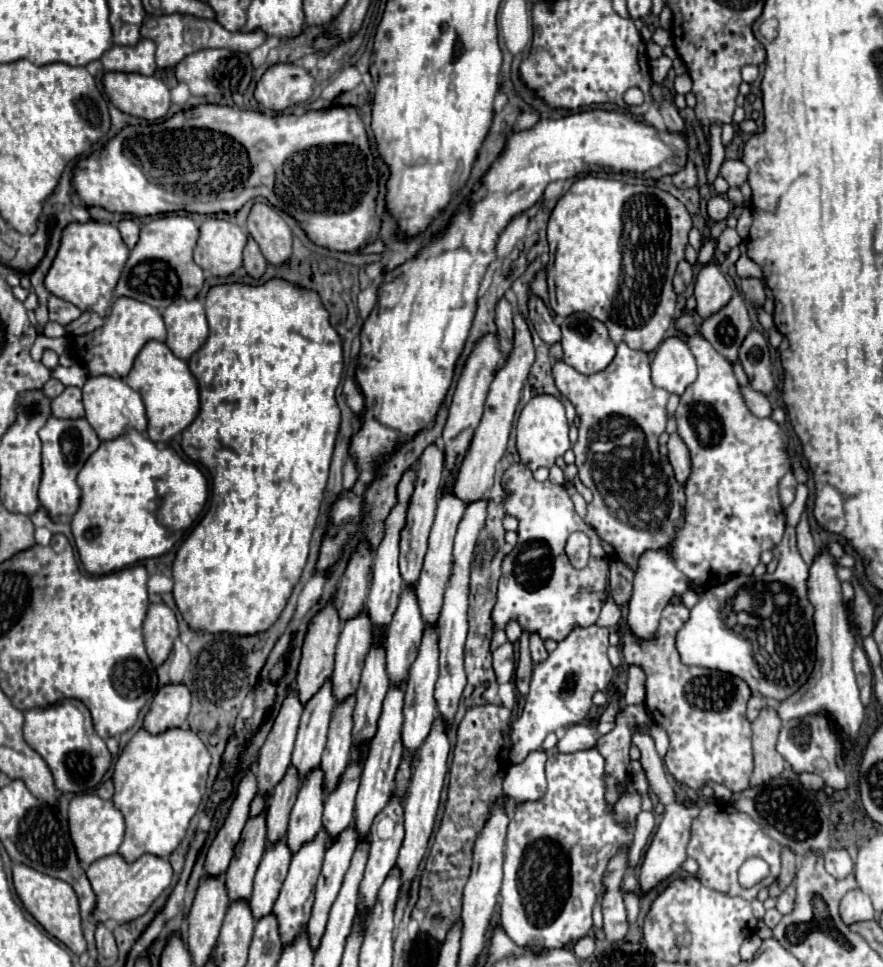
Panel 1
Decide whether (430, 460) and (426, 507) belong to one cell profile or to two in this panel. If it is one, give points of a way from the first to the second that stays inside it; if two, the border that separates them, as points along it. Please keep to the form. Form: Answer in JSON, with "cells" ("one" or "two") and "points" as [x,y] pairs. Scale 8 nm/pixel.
{"cells":"one","points":[[429,488]]}

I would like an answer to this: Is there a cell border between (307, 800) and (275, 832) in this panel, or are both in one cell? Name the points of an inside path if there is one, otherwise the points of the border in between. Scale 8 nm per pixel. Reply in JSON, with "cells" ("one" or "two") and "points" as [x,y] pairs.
{"cells":"two","points":[[285,839],[289,824],[290,812],[292,811],[294,804],[296,803],[302,778]]}

